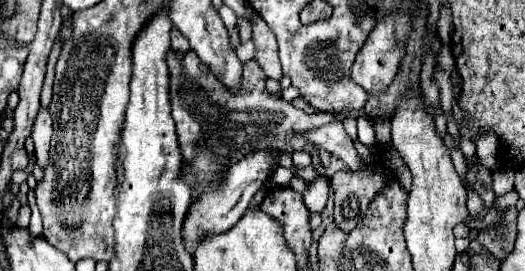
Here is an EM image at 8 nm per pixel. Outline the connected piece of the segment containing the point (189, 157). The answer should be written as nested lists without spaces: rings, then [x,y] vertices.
[[[168,50],[166,64],[170,70],[172,118],[178,130],[178,142],[186,164],[196,158],[200,146],[206,146],[210,152],[224,156],[230,160],[230,164],[234,164],[252,152],[270,150],[272,146],[276,146],[276,138],[286,136],[288,132],[318,128],[332,120],[344,120],[344,116],[324,112],[308,116],[306,112],[294,108],[290,102],[274,98],[266,90],[266,74],[256,60],[244,62],[242,84],[238,90],[224,86],[192,50]]]

